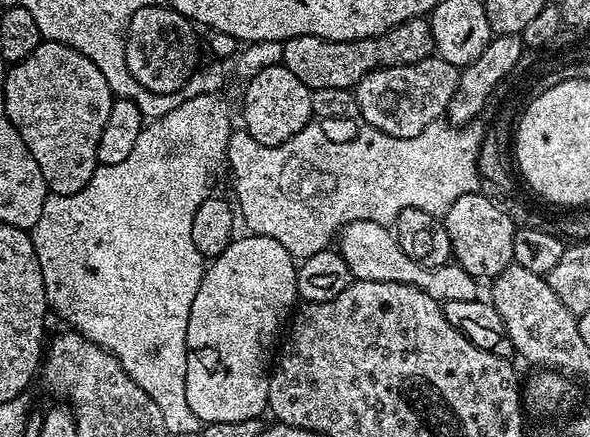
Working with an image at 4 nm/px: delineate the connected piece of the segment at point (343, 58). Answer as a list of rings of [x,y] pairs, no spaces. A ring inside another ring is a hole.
[[[417,16],[392,30],[372,38],[359,40],[325,40],[319,36],[297,36],[282,41],[282,65],[304,86],[311,90],[316,88],[353,89],[368,74],[381,68],[392,66],[408,66],[412,62],[420,62],[424,58],[435,55],[432,26],[429,19]]]

